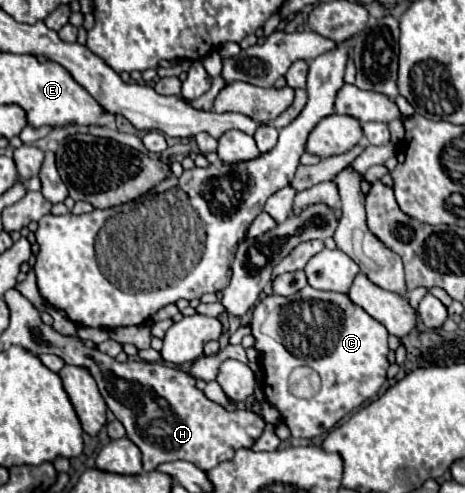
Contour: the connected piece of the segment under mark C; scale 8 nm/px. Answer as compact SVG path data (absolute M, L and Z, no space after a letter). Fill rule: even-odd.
M312 286L302 288L290 298L282 298L278 294L270 294L252 312L250 320L252 336L256 338L254 348L260 354L262 368L264 368L264 394L266 400L280 412L282 422L290 428L294 438L314 438L320 434L326 434L332 430L346 414L350 414L360 404L368 402L370 398L376 398L378 390L386 382L386 370L388 370L388 332L378 324L370 314L362 312L346 294L340 292L324 292L316 290ZM298 366L310 366L320 374L322 388L320 392L310 398L302 400L290 394L288 390L288 376Z

